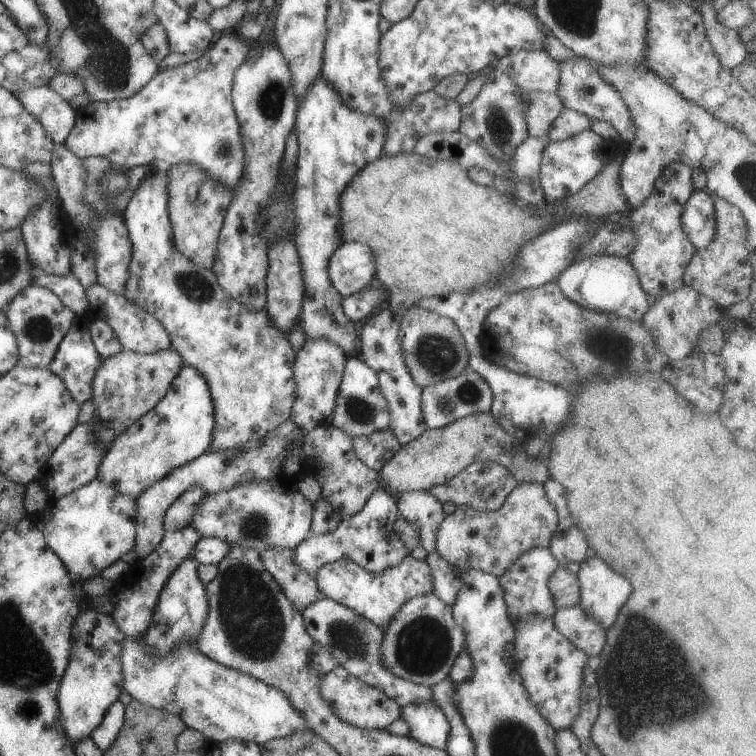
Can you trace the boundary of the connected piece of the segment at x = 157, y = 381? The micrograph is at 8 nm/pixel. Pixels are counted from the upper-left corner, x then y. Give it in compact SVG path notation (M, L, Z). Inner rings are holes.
M172 348L149 355L123 349L113 357L102 357L101 365L92 381L91 399L95 404L95 411L88 422L97 441L110 446L114 438L123 433L135 420L152 410L164 398L182 366L182 357Z

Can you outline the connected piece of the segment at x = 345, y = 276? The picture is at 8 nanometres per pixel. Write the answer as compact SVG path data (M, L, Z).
M342 243L330 256L328 272L342 297L376 284L373 250L366 243Z

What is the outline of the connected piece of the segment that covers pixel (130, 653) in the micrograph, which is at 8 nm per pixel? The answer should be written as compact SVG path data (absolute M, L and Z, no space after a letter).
M143 636L125 637L121 665L123 690L134 701L181 716L188 728L197 730L215 744L241 738L260 746L273 738L308 729L301 712L281 690L214 662L196 644L181 645L168 655L160 655L156 648L146 650Z

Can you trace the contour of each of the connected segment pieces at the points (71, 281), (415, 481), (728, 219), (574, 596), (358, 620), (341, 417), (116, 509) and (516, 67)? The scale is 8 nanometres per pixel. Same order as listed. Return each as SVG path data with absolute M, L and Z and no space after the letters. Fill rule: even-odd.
M71 272L63 277L40 273L32 279L32 283L39 287L46 287L57 294L61 301L76 315L85 314L90 306L85 288Z
M472 413L442 428L427 428L418 438L401 445L400 450L378 471L378 486L393 497L407 492L429 491L448 482L472 463L484 461L500 463L514 474L519 483L546 482L549 468L545 460L524 460L526 452L523 448L523 442L506 432L492 413Z
M715 197L716 232L712 242L705 249L697 249L686 267L683 281L699 293L710 297L722 310L748 298L754 272L749 261L750 251L746 246L747 222L742 211L730 201Z
M559 566L551 574L548 586L554 596L554 604L558 609L565 609L579 604L581 597L579 576L565 566Z
M320 599L309 607L301 610L308 634L327 648L332 656L350 674L362 679L368 686L380 689L392 700L395 700L401 708L418 702L435 703L432 689L424 685L417 685L412 681L400 678L392 674L381 661L381 646L384 638L384 630L377 627L367 618L356 614L354 610L341 605L336 601Z
M348 357L345 362L342 382L335 398L332 425L347 432L352 438L390 430L388 401L379 385L379 378L360 358Z
M97 478L57 499L51 499L37 514L37 527L44 533L47 545L60 557L70 576L78 583L100 575L123 554L135 548L137 535L137 500L118 492L113 486Z
M544 49L512 52L510 55L499 58L492 67L506 73L524 91L556 93L561 78L559 62Z

